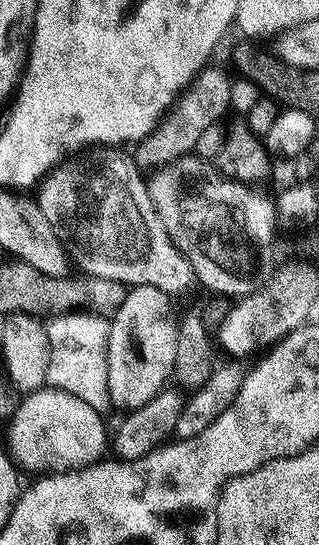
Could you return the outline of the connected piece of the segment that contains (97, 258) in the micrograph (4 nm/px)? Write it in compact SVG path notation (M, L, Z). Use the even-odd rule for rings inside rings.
M127 151L101 152L104 153L93 164L88 164L85 168L61 167L39 185L38 203L42 214L46 214L46 218L50 218L50 222L66 237L67 243L74 249L75 263L77 260L87 275L110 278L125 286L149 284L169 294L186 291L191 284L197 283L196 272L170 238L162 218L158 218L156 207L148 193L145 173L129 153L128 156L124 153Z

